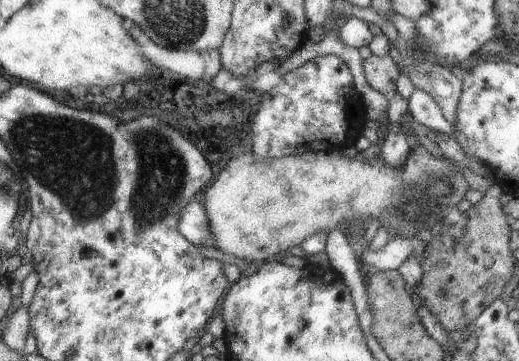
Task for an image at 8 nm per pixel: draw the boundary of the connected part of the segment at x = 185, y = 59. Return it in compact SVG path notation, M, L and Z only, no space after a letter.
M125 18L122 27L128 35L137 42L138 50L158 69L170 70L177 74L181 80L200 80L204 72L204 60L198 51L186 49L173 49L155 45L143 32L138 24Z

